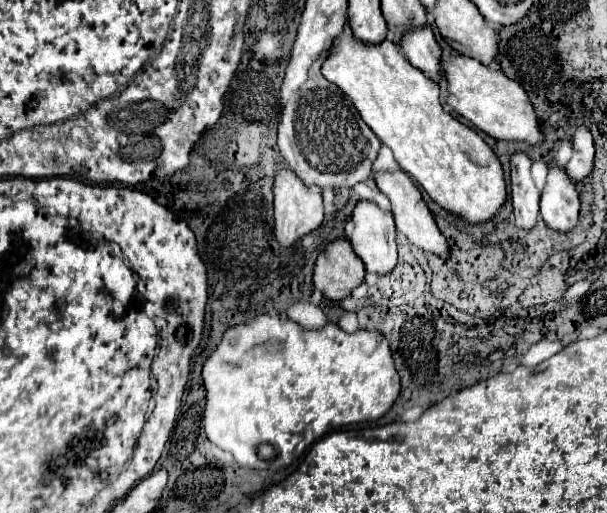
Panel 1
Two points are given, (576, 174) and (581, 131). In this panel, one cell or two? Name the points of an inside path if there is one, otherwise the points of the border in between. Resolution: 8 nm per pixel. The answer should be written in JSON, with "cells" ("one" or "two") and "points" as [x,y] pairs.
{"cells":"one","points":[[584,166]]}

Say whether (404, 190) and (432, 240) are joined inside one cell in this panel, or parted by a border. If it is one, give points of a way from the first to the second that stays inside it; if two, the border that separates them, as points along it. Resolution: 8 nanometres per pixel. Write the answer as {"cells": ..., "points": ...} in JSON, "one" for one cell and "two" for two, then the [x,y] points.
{"cells":"one","points":[[414,214]]}

